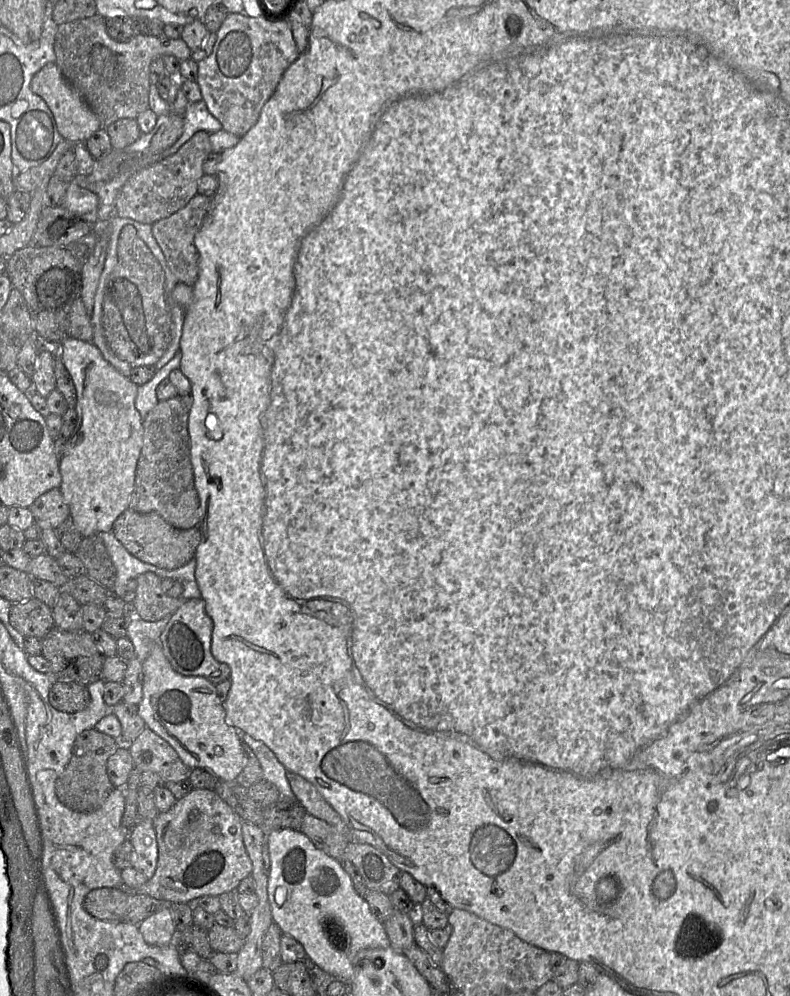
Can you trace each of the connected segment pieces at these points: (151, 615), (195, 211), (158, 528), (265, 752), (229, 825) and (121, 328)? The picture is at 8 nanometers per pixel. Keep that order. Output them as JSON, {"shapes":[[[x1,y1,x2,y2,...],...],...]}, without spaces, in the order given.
{"shapes":[[[145,572,138,577,137,593,132,603,135,614,145,621,158,621,180,608,186,601,182,597,173,598,162,589,162,579,153,572]],[[196,194,185,207,162,220,152,224,153,236,161,248,169,269,178,283,193,286,198,278,199,253,194,244,194,237,199,231,210,204,210,197]],[[126,509,113,523,112,532,128,552,139,560,165,570,175,570,193,558,201,542,201,527,180,529,156,513,139,513]],[[241,733,241,737,242,742,257,757,263,771,263,779,276,786,281,799,298,801,290,787,287,770,275,754,262,741,254,739,249,734]],[[195,789,176,800,166,812,159,812,153,821,158,845,157,866,154,875,129,893,149,895,171,903,190,903,201,896,219,896,236,892,240,881,252,874,252,862,246,851,242,835,241,817,216,793,215,790]],[[131,225,124,226,120,232,117,255,117,264,109,274,104,289,101,316,103,335,111,351,133,368,154,366,171,343,172,318,164,295,165,274,151,250]]]}

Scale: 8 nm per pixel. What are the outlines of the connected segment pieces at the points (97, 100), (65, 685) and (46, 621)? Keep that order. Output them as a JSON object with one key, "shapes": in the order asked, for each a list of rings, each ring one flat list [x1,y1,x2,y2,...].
{"shapes":[[[95,15,66,22,58,25,54,38,55,63,65,79,80,93,86,104,99,118,101,128,106,129,113,122,137,116,149,109,150,64,158,58,167,55,175,56,180,61,191,58,192,51,187,44,179,39,166,36,137,35,127,42,117,42,107,33,106,21,103,16]],[[54,678,49,691,49,702,58,711,76,713,89,706,91,696,85,685]],[[35,597,14,603,9,617,11,625,24,637,42,639,55,626,52,608]]]}

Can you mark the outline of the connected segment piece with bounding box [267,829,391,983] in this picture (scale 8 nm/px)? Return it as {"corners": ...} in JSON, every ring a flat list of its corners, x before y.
{"corners":[[283,829,268,835,270,871,268,877,268,900,273,922,283,934,288,934,302,944,309,963,314,963,326,972,353,980,353,959,364,949,389,948,390,940,380,922,371,912,368,902,354,889,352,880,341,862,318,849,300,830]]}

